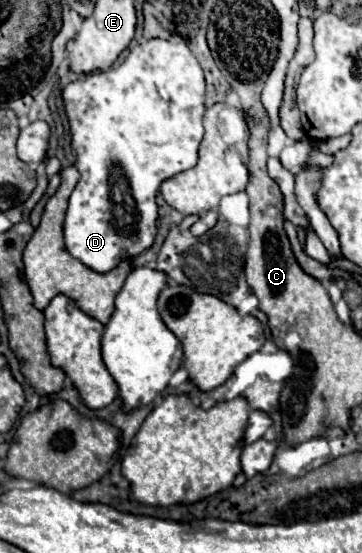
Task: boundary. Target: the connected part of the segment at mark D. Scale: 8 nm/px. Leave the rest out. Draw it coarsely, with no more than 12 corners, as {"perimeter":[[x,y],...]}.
{"perimeter":[[180,36],[61,92],[81,178],[67,252],[149,250],[197,164],[205,78]]}

